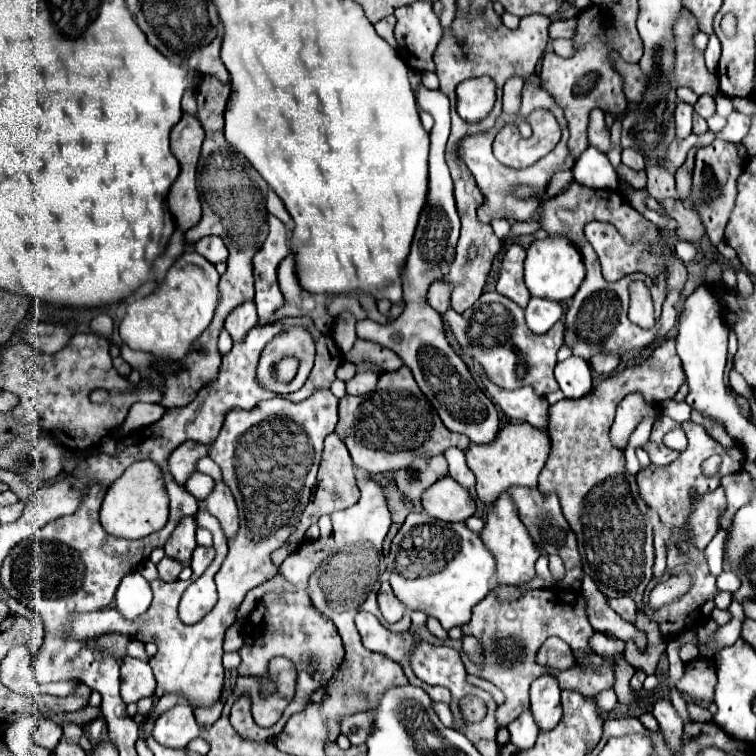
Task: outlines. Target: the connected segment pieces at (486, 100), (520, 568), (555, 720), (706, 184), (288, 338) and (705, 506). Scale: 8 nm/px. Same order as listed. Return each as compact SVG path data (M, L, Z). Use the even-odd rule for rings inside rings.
M490 77L462 81L456 87L457 113L466 123L486 119L496 103L496 83Z
M504 491L496 503L492 503L486 511L486 523L480 531L482 543L490 549L490 553L496 559L496 581L504 585L526 585L536 577L534 563L540 557L540 551L536 543L532 541L526 525L518 517L518 509L512 501L512 497Z
M550 675L538 677L530 687L530 711L540 731L550 731L560 723L562 705L560 705L560 687L558 681Z
M716 139L708 147L698 149L696 167L694 167L694 185L688 201L690 207L698 209L712 245L718 245L724 237L724 227L732 213L732 205L736 197L736 179L740 173L742 173L742 159L736 153L736 145Z
M292 327L288 331L282 331L274 341L270 341L261 353L257 379L260 385L278 395L285 396L298 391L304 385L306 378L314 365L316 348L312 335L302 327ZM285 356L294 356L299 361L299 369L289 384L278 382L273 374L274 366Z
M718 487L712 493L706 493L702 497L696 497L692 501L692 505L694 505L694 511L690 515L688 531L694 533L696 547L698 549L706 549L706 545L712 541L712 537L720 529L718 521L720 521L722 513L726 511L724 489Z

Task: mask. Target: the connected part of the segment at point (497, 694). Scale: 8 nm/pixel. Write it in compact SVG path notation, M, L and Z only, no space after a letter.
M467 675L467 681L471 685L480 687L481 689L484 689L485 691L490 692L490 694L495 699L495 701L498 705L501 705L504 703L505 697L504 697L503 693L492 683L490 683L482 678L472 676L472 675Z

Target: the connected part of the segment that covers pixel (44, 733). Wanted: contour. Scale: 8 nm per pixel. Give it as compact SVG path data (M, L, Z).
M42 719L32 733L32 743L42 749L54 751L58 741L60 741L60 727L48 719Z

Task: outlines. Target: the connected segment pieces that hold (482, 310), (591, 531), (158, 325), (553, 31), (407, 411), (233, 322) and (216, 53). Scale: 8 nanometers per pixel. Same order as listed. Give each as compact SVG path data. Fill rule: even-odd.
M486 291L480 295L476 305L472 305L464 313L448 311L444 313L454 337L458 339L462 351L472 355L472 359L484 369L486 377L506 389L518 389L530 385L536 395L546 397L548 393L558 391L558 383L554 379L556 353L564 343L564 323L558 321L548 333L534 335L524 321L524 309L512 305L506 297L500 297L496 291Z
M670 337L640 365L628 365L624 371L602 379L598 387L580 399L564 399L550 407L548 435L552 451L540 473L538 491L542 495L558 495L562 513L578 537L584 573L592 577L606 597L626 595L640 605L654 565L648 507L638 495L636 479L624 469L624 455L608 439L616 405L626 393L634 391L640 391L646 401L674 398L685 381L680 357L676 355L676 341Z
M186 251L168 269L166 279L144 299L128 299L126 317L120 323L120 339L136 351L152 353L154 357L184 359L192 343L210 325L216 305L220 301L218 271L214 265L196 251Z
M578 17L562 19L562 21L552 23L552 25L550 25L550 37L552 37L552 39L556 39L556 37L572 39L572 37L574 37L574 31L576 31L576 21L578 21Z
M406 365L392 373L380 373L378 387L378 391L362 397L344 395L338 405L340 421L336 425L336 435L348 447L356 467L366 469L368 473L384 473L408 467L416 457L440 455L448 447L468 449L468 439L464 435L444 429L444 423L438 415L434 415L432 405L428 405L428 399L424 397L424 393L420 393L420 387L416 385ZM384 439L390 439L390 451L380 447Z
M252 301L244 303L244 307L240 309L234 309L226 319L226 331L234 341L242 341L254 325L258 325L258 317L256 317L256 305Z
M216 37L210 45L204 47L202 59L200 59L200 65L198 65L198 71L204 73L204 75L216 75L220 81L226 83L230 79L230 75L224 69L224 63L220 59L220 43L222 43L222 39Z

